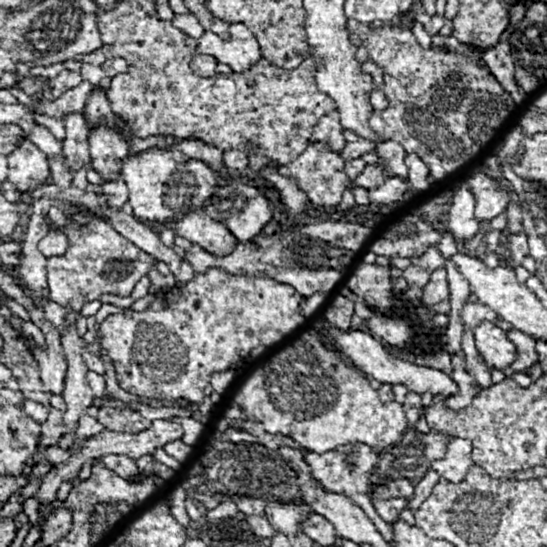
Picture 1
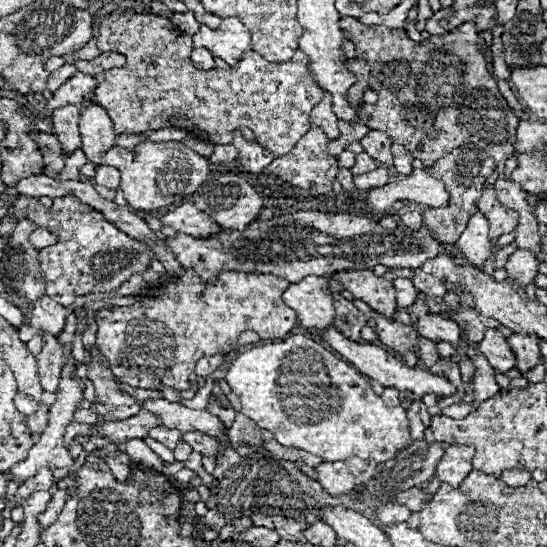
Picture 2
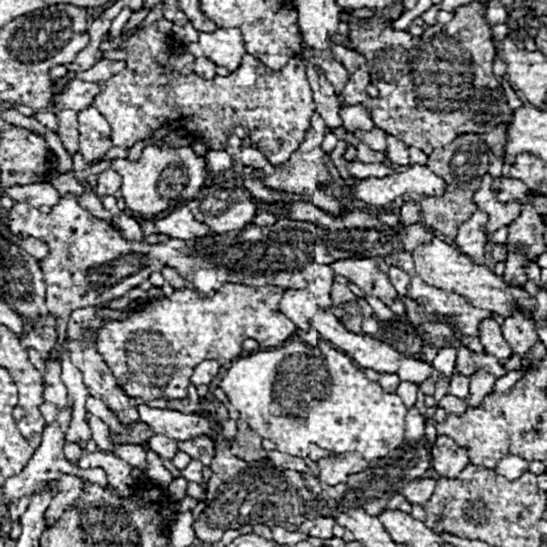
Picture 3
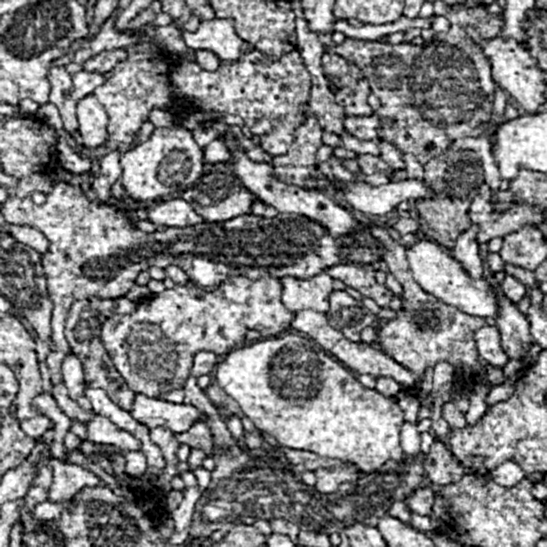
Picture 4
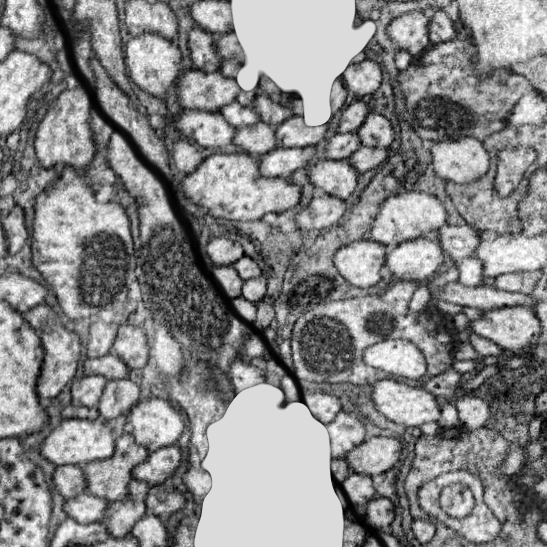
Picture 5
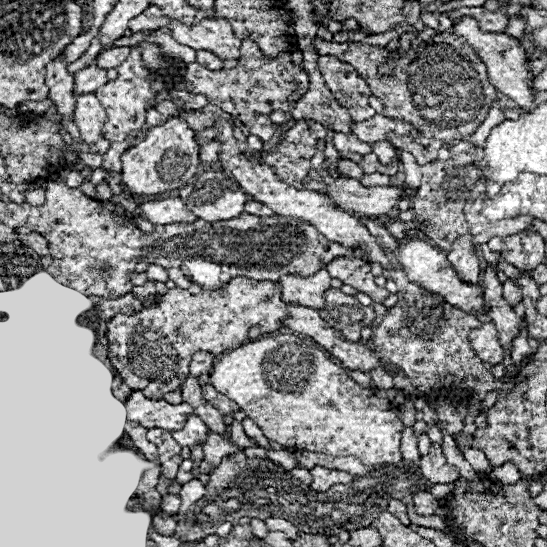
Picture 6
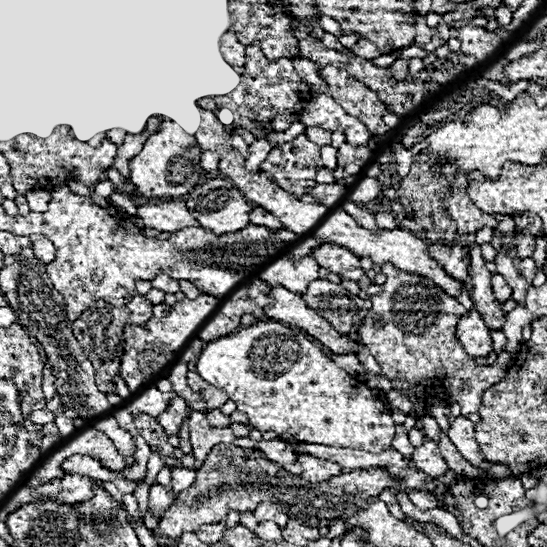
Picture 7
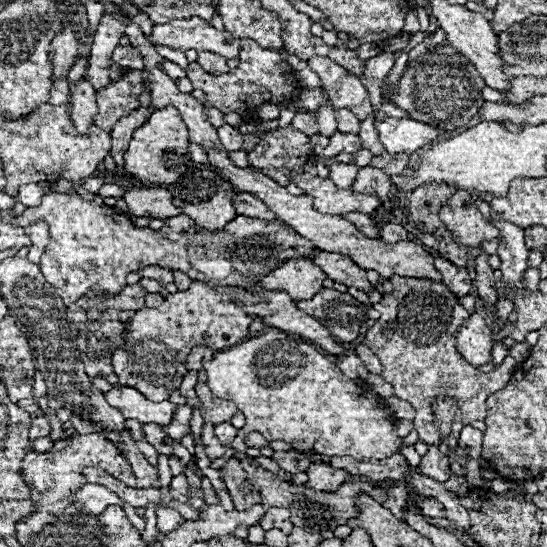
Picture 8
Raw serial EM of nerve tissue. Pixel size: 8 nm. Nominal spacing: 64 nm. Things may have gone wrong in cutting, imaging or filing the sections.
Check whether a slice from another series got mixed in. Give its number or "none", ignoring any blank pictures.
5

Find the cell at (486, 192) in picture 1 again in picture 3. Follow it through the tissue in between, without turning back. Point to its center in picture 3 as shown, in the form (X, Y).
(501, 214)

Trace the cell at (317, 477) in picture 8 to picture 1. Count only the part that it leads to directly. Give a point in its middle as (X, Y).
(346, 471)

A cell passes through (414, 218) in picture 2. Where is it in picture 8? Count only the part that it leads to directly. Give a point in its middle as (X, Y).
(392, 233)

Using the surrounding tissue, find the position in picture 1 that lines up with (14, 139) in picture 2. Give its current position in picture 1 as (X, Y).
(20, 146)

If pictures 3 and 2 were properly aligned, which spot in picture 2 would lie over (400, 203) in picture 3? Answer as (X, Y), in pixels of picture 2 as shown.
(399, 211)

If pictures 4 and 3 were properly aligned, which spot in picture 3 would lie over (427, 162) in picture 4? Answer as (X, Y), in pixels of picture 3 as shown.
(428, 154)

